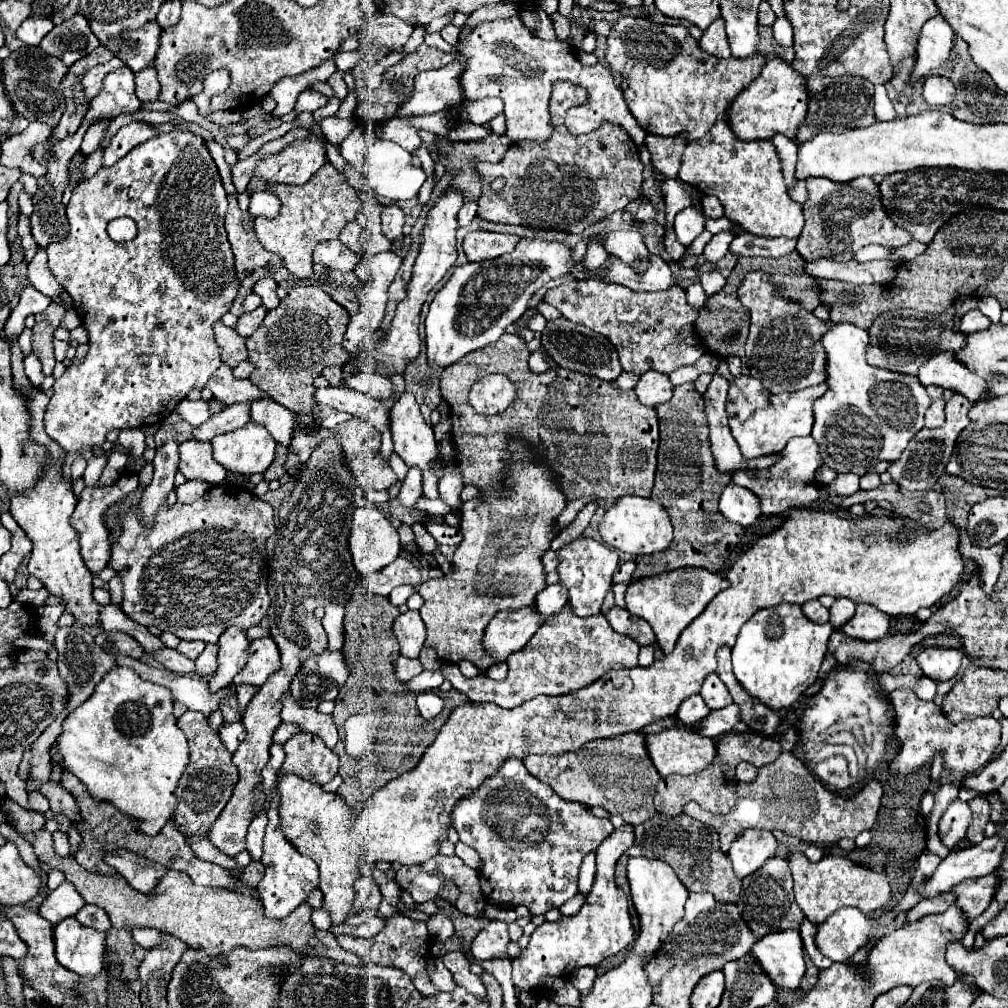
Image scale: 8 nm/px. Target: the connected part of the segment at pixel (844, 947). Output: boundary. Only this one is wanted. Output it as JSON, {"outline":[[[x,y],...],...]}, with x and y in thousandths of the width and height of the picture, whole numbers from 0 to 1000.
{"outline":[[[835,901],[810,919],[810,938],[825,954],[839,954],[865,927],[877,929],[883,919],[869,921],[867,913],[851,901]]]}

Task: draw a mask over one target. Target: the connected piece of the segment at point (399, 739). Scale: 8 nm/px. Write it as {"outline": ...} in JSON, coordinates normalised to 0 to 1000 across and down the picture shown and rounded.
{"outline":[[[359,577],[353,581],[355,583],[351,583],[347,599],[343,599],[341,611],[343,635],[339,649],[347,663],[347,671],[335,687],[329,710],[337,726],[331,746],[337,752],[337,768],[341,772],[341,778],[335,782],[335,790],[355,806],[365,800],[365,792],[369,792],[383,774],[409,764],[435,730],[446,706],[466,694],[451,684],[438,688],[438,692],[443,690],[438,708],[431,714],[421,714],[413,702],[413,688],[397,687],[395,683],[399,683],[399,677],[391,671],[391,655],[397,651],[397,643],[389,627],[389,617],[397,609],[395,603],[389,601],[385,593],[363,587]]]}

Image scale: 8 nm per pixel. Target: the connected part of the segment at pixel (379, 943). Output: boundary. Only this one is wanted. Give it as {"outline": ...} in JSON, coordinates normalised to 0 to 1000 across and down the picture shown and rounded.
{"outline":[[[387,909],[383,911],[383,921],[375,925],[371,931],[349,931],[349,929],[335,929],[335,937],[347,944],[357,946],[363,954],[371,954],[375,958],[393,958],[409,968],[413,982],[419,988],[433,988],[437,982],[427,974],[425,968],[425,952],[427,952],[427,929],[421,915],[411,915],[403,909]]]}

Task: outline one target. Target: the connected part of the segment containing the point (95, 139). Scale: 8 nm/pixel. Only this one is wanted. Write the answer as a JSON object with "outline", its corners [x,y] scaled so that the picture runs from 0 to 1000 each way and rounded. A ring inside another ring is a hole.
{"outline":[[[95,121],[95,123],[91,123],[87,127],[87,131],[83,135],[83,141],[81,141],[81,147],[79,147],[83,155],[87,155],[87,153],[91,153],[95,149],[95,145],[99,143],[99,139],[103,137],[105,127],[107,127],[107,121]]]}

